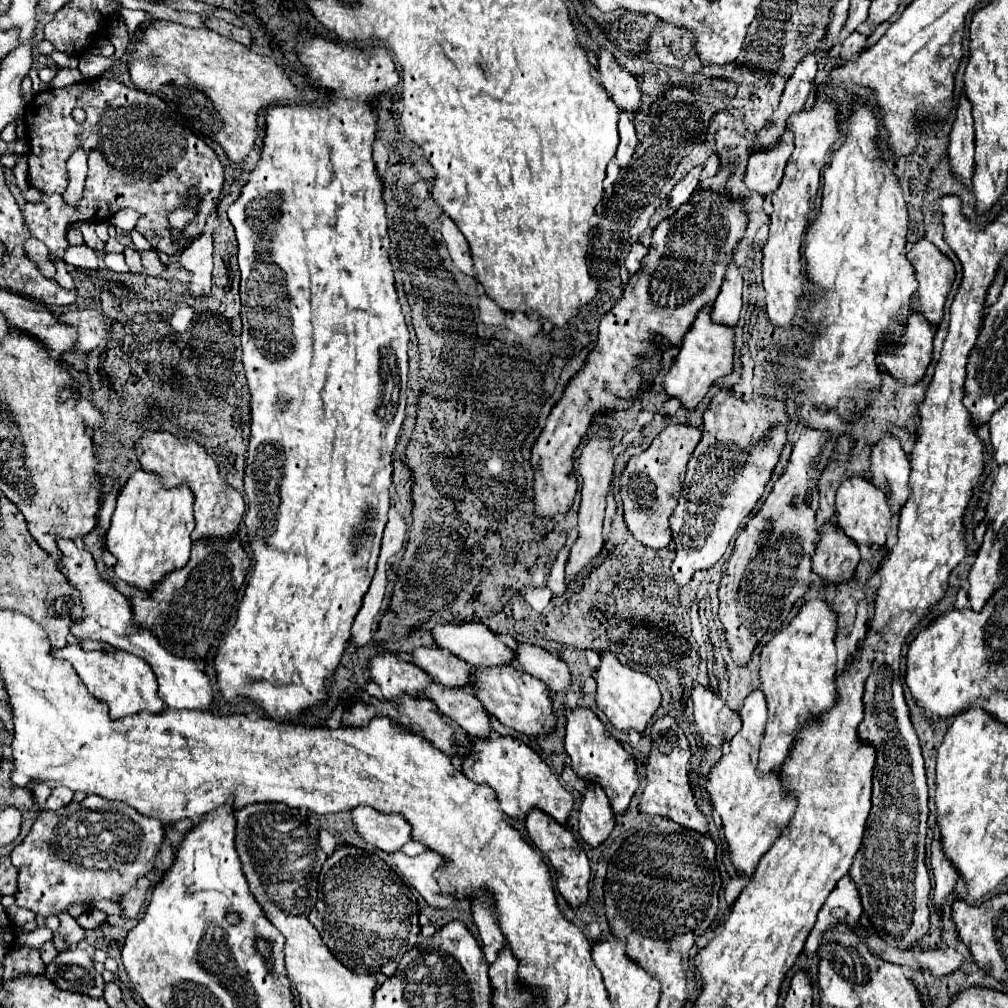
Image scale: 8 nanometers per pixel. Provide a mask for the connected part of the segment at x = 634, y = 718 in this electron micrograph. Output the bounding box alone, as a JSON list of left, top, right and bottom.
[595,651,661,733]

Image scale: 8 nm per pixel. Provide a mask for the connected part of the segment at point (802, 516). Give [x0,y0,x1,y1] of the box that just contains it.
[719,427,829,665]

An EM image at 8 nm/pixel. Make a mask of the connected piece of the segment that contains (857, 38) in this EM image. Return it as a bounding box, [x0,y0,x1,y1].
[839,31,867,59]

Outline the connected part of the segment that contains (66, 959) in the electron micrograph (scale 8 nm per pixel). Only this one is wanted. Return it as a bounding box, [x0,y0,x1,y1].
[45,949,105,997]

